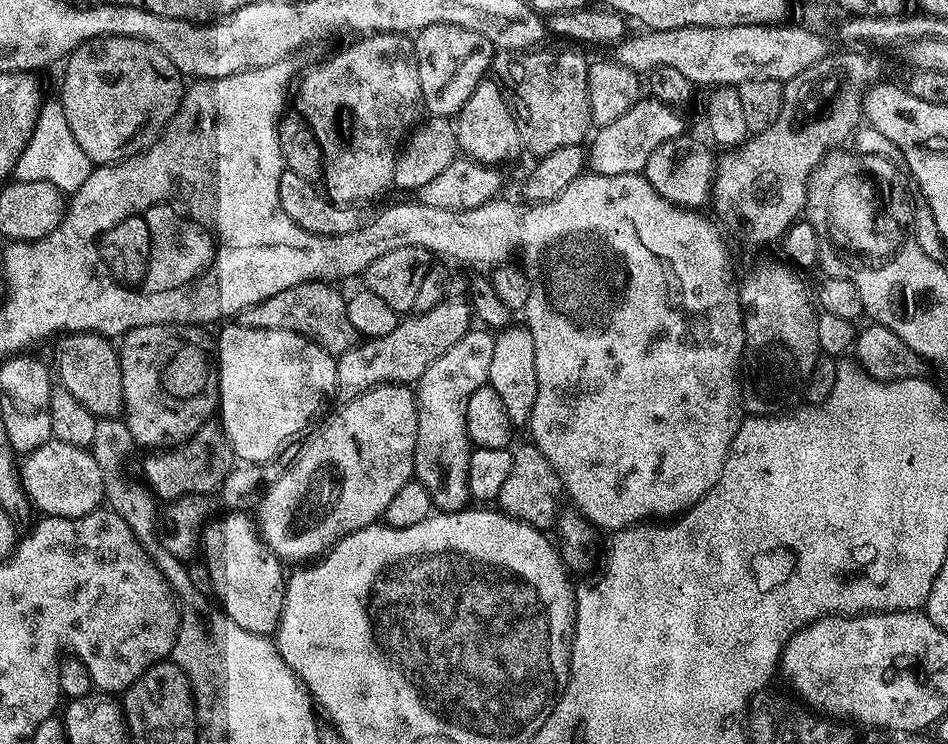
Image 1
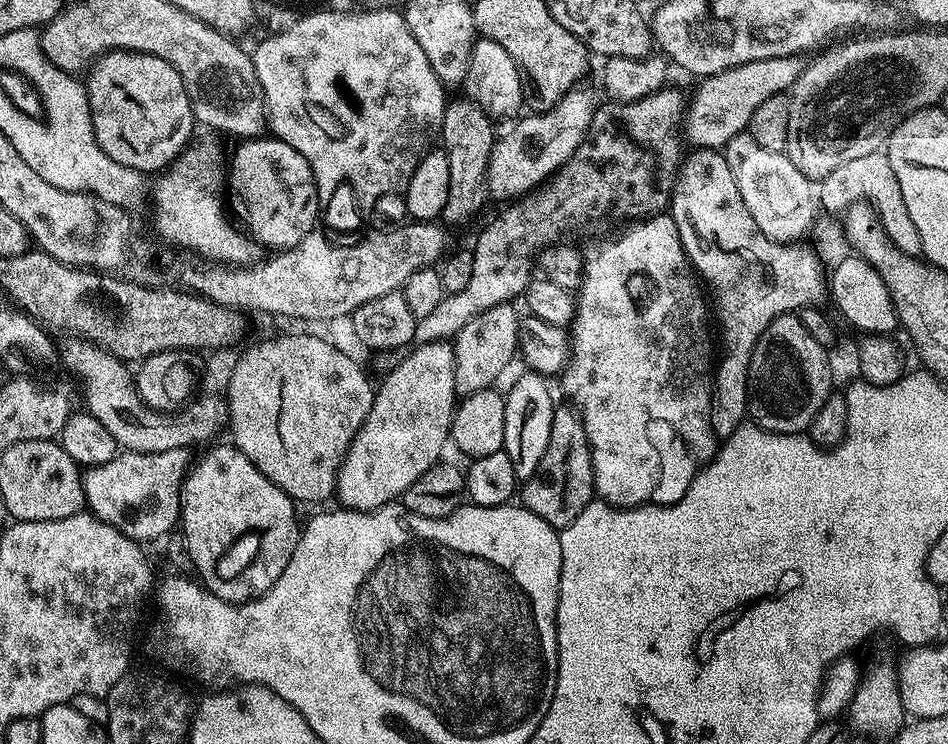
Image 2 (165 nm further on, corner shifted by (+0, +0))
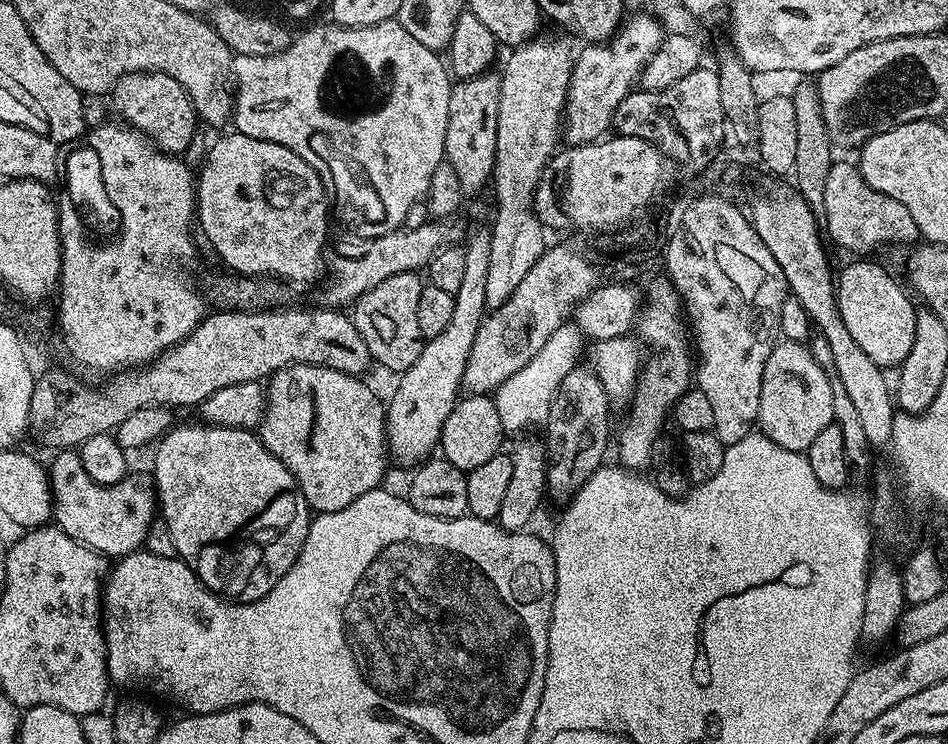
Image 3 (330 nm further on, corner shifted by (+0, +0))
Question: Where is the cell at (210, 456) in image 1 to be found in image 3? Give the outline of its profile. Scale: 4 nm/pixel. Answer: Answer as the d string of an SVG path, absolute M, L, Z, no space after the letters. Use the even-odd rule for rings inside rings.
M60 450L48 468L48 478L52 486L52 502L54 505L55 523L70 538L82 542L87 548L93 548L105 558L119 558L129 556L131 552L141 551L145 547L144 539L152 528L152 515L158 512L156 489L151 483L139 480L135 474L129 475L117 484L96 484L86 470L82 470L79 451Z

